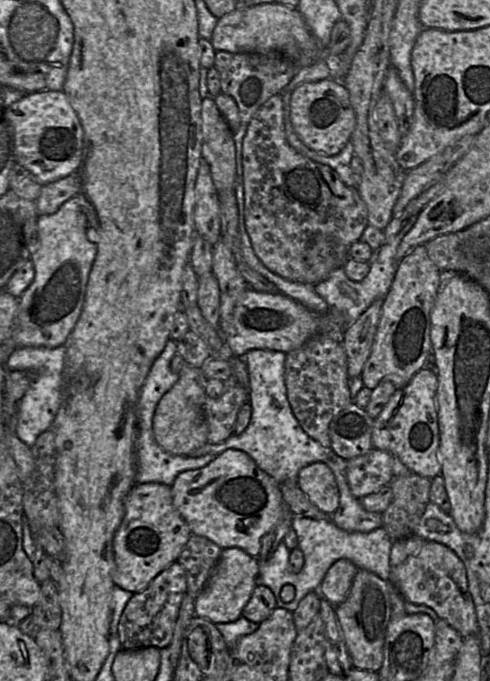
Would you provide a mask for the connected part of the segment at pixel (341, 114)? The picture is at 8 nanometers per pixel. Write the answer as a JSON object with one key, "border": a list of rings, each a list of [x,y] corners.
{"border":[[[334,78],[298,85],[291,94],[290,120],[298,138],[308,148],[327,156],[338,154],[351,141],[356,125],[348,90],[341,80]]]}

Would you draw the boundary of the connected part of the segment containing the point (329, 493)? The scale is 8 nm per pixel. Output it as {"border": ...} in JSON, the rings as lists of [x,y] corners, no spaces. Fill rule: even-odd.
{"border":[[[322,462],[311,463],[298,473],[297,483],[322,512],[332,515],[339,505],[337,483],[331,469]]]}

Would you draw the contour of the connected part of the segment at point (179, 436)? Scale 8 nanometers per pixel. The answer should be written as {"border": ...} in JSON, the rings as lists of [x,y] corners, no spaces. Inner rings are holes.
{"border":[[[185,362],[179,372],[178,381],[159,401],[153,430],[157,443],[167,452],[188,456],[208,443],[209,429],[204,413],[204,402],[207,397],[205,380],[199,368]]]}

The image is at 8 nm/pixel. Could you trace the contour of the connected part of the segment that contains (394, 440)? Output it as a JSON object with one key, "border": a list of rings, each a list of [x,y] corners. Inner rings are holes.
{"border":[[[423,367],[409,383],[392,395],[380,414],[374,419],[372,431],[374,448],[397,456],[410,471],[429,479],[441,474],[440,431],[435,407],[437,388],[436,373]]]}

